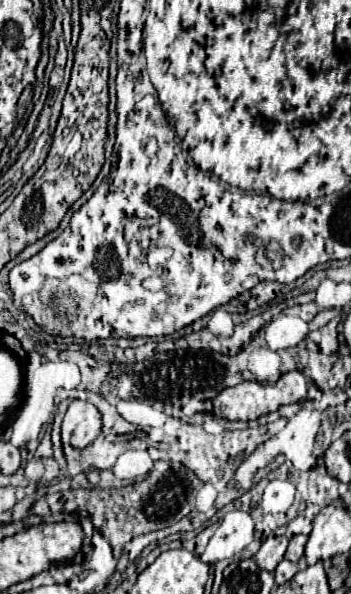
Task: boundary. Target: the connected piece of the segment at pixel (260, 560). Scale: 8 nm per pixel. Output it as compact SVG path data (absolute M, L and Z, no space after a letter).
M269 536L269 538L265 538L261 542L259 552L253 556L255 562L259 564L259 568L263 568L267 572L273 572L275 566L283 560L283 554L287 550L287 542L289 542L287 536Z

